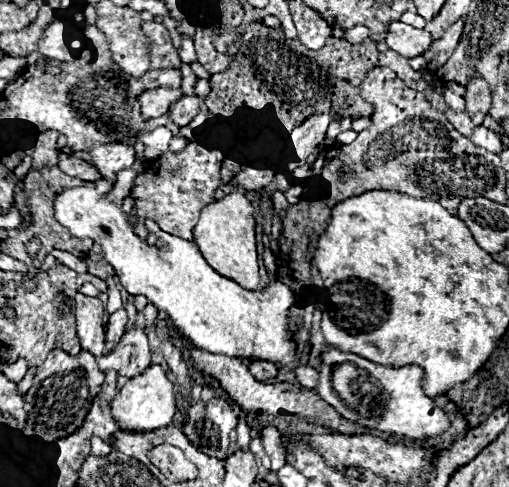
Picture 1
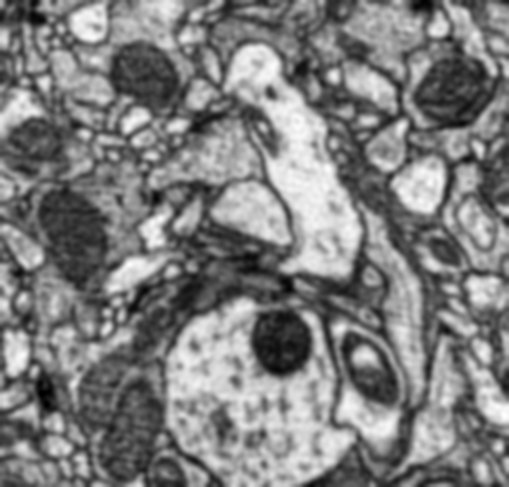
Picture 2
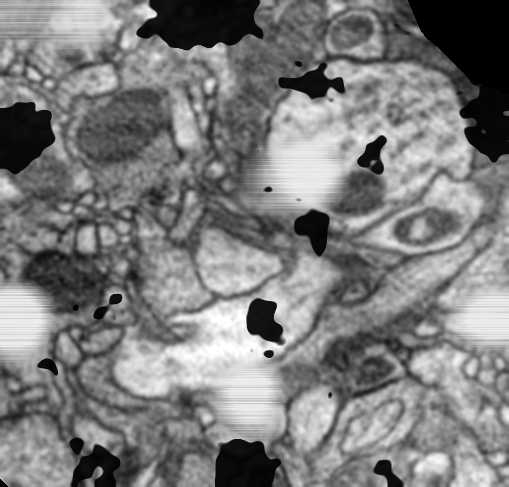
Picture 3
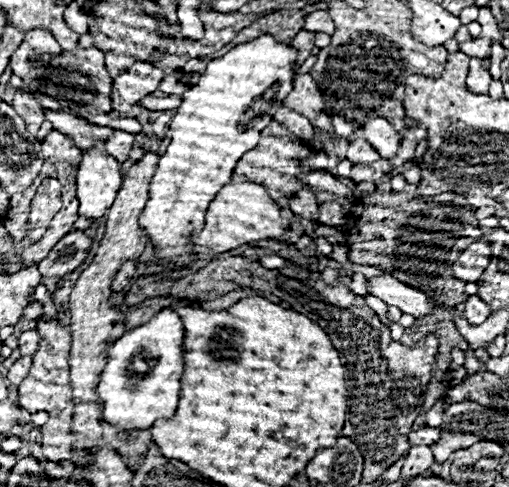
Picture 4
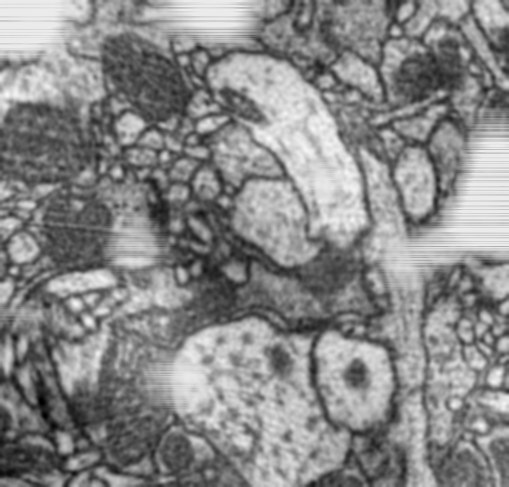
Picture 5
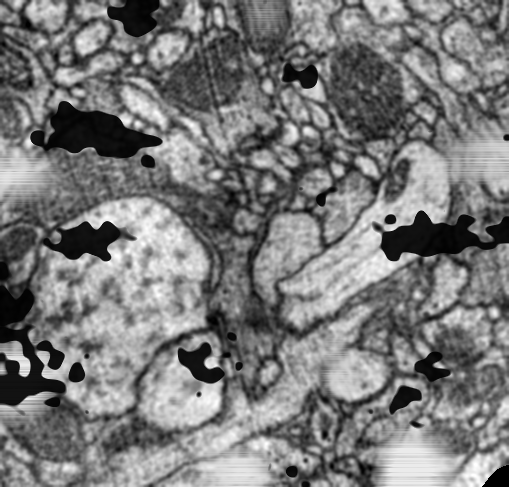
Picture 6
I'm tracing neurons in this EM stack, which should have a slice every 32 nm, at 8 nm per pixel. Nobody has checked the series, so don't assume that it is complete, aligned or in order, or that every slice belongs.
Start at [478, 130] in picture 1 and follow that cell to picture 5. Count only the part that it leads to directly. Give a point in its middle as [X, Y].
[79, 485]

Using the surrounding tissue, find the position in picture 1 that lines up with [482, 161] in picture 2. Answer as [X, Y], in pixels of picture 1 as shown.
[107, 452]

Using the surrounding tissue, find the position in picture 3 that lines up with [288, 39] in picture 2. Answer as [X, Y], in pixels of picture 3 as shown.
[156, 413]

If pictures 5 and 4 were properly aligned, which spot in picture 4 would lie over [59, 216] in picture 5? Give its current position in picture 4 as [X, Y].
[449, 225]

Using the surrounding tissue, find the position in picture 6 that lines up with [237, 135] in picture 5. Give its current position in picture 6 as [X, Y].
[365, 193]

